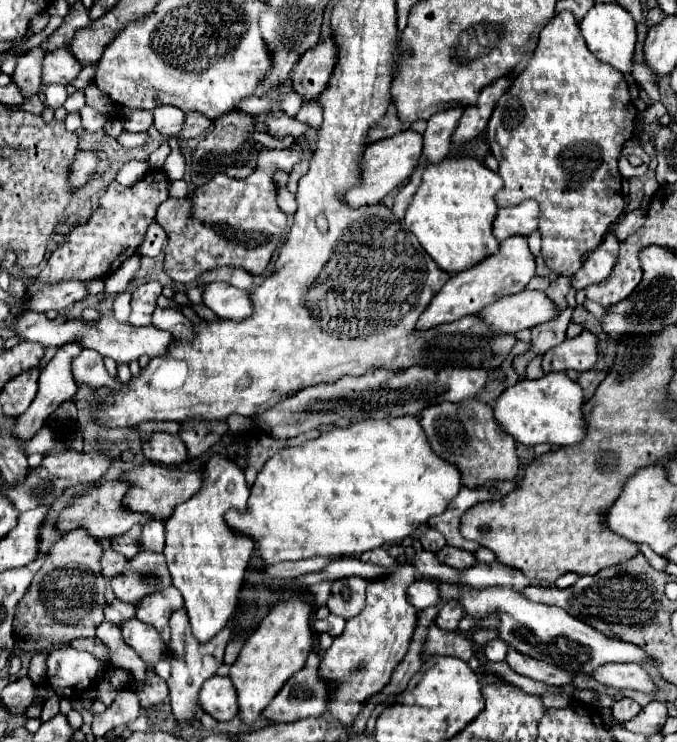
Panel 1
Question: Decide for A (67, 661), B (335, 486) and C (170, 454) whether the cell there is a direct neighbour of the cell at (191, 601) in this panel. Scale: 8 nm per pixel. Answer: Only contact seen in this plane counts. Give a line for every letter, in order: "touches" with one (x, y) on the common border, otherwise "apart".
A: apart
B: touches (241, 512)
C: apart

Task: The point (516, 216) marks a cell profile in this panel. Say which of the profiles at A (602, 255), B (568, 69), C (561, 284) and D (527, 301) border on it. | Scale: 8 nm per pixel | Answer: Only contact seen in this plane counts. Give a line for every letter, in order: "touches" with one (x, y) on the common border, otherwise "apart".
A: apart
B: touches (522, 202)
C: apart
D: apart

